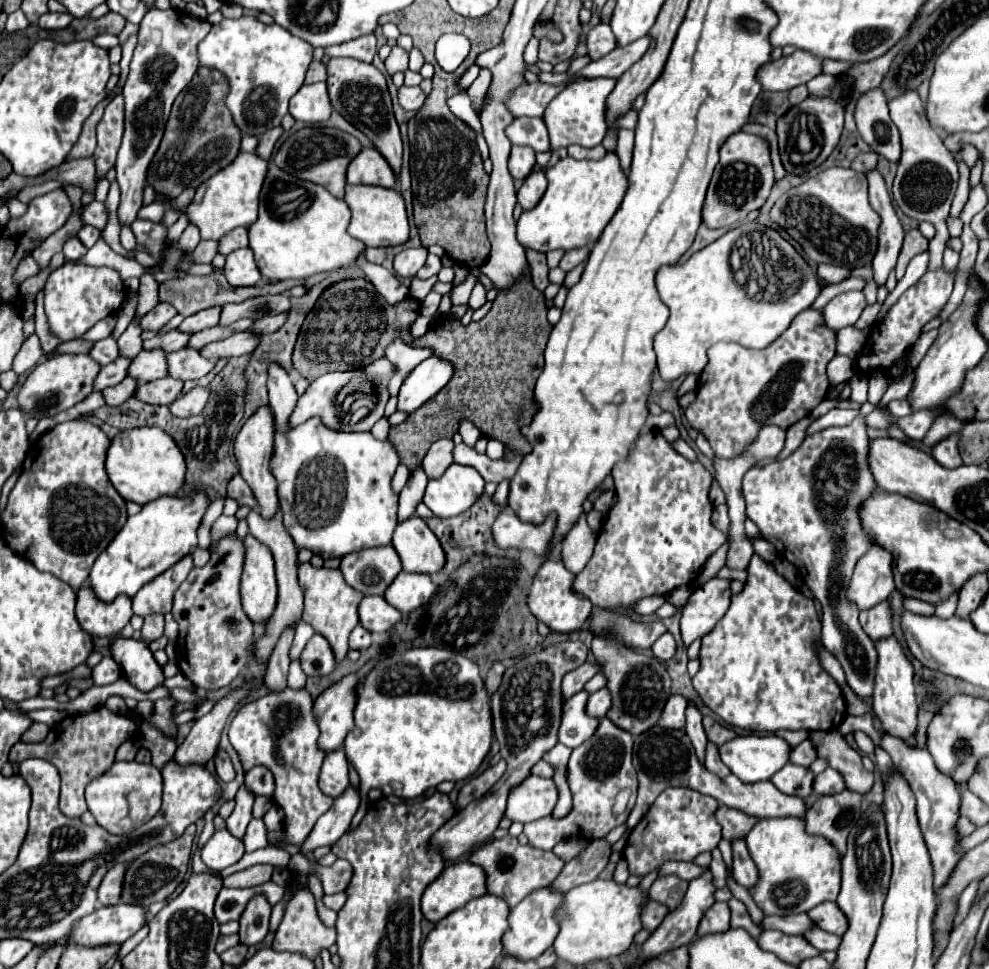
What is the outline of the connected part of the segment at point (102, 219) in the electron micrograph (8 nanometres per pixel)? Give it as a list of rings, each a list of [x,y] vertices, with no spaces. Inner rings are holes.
[[[92,202],[84,208],[84,214],[82,214],[82,220],[98,230],[102,230],[106,224],[108,224],[108,210],[104,208],[102,202]]]

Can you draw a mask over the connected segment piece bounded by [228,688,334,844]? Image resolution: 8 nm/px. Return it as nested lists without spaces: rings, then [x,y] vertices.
[[[284,688],[284,692],[270,692],[254,702],[244,704],[228,730],[230,744],[238,752],[244,772],[254,766],[264,766],[274,774],[272,798],[286,814],[284,832],[290,844],[302,844],[316,820],[328,812],[334,802],[318,788],[318,772],[326,752],[318,748],[320,730],[312,706],[314,700],[306,688]]]

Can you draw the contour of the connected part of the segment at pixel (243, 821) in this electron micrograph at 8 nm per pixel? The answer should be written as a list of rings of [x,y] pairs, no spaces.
[[[242,786],[236,794],[236,808],[230,814],[230,818],[226,820],[226,828],[228,832],[232,832],[232,836],[236,838],[244,838],[246,826],[252,820],[252,804],[254,804],[254,796]]]

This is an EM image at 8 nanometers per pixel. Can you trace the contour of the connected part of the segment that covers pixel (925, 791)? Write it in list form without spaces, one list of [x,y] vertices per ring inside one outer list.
[[[864,714],[864,716],[846,716],[844,722],[838,726],[840,734],[846,736],[854,730],[862,730],[866,732],[872,742],[886,750],[890,756],[892,756],[892,762],[896,764],[896,768],[900,770],[900,774],[908,780],[908,786],[912,788],[914,792],[914,798],[916,798],[916,814],[918,814],[918,822],[920,822],[920,830],[924,834],[924,840],[926,840],[926,846],[928,846],[928,852],[930,852],[930,858],[932,858],[932,866],[934,866],[934,894],[936,894],[936,908],[940,904],[940,888],[946,884],[946,880],[950,880],[956,864],[962,860],[964,852],[958,852],[958,844],[960,844],[960,836],[956,832],[956,822],[960,818],[960,790],[958,790],[958,784],[944,776],[928,750],[924,748],[910,748],[906,742],[902,742],[900,738],[894,738],[890,734],[882,734],[880,736],[880,730],[874,728],[874,722],[872,722],[872,714]]]

